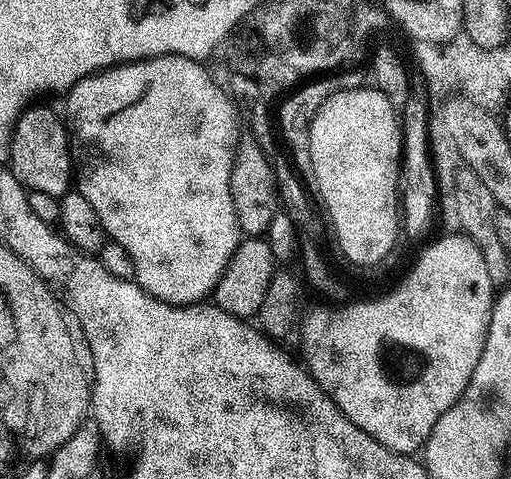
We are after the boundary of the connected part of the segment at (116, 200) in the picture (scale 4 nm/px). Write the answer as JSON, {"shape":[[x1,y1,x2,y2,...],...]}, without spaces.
{"shape":[[166,51,161,57,134,59,129,63,106,67,99,72,84,75,64,97,67,113,65,116,68,118,69,132,72,134,70,151,72,165,76,170,77,192,82,193,84,199,92,203,96,215,100,215,100,223,104,227,107,238,120,243,120,247,124,247,124,251,132,255,134,280,138,282,139,287,148,295,169,305,192,305,209,298,217,287,219,279,222,278,222,273,226,270,226,265,232,259,232,255,238,250,240,240,237,215,229,189,236,142,239,140,238,120,240,117,227,90,221,84,218,86,214,82,213,75,206,68,203,62,180,57,174,51]]}

